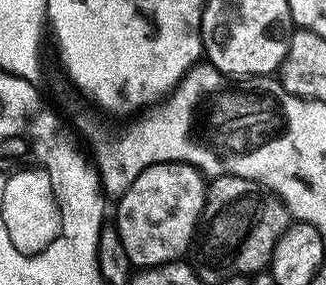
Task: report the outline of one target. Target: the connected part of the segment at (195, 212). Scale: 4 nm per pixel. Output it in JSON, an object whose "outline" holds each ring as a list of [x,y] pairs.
{"outline":[[[157,163],[144,169],[132,181],[129,189],[120,196],[118,203],[118,220],[116,226],[118,236],[124,245],[124,253],[128,253],[131,268],[151,269],[163,267],[169,263],[177,263],[190,247],[190,242],[195,242],[196,232],[200,227],[202,210],[206,204],[207,180],[201,171],[187,163]]]}

